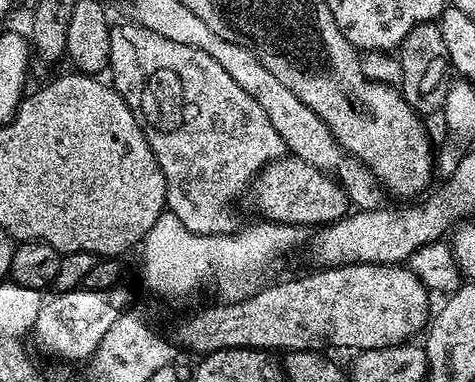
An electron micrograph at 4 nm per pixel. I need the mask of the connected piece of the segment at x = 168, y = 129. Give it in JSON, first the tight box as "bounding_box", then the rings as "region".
{"bounding_box":[109,24,285,234],"region":[[[140,24],[134,26],[118,26],[111,27],[111,61],[109,63],[110,85],[114,86],[116,92],[125,100],[125,104],[129,104],[129,108],[133,112],[133,116],[139,122],[139,127],[145,132],[149,148],[153,148],[153,156],[157,160],[157,164],[161,168],[161,172],[165,176],[165,192],[167,193],[166,209],[173,216],[177,216],[177,220],[181,220],[181,224],[185,224],[185,228],[189,228],[194,234],[233,234],[240,229],[239,214],[235,211],[234,198],[239,198],[243,193],[248,193],[249,187],[254,183],[256,175],[273,161],[284,157],[285,147],[281,140],[281,136],[269,122],[269,117],[265,114],[261,105],[253,100],[249,93],[245,92],[237,81],[233,80],[229,73],[225,72],[221,64],[213,60],[212,56],[207,55],[204,51],[199,51],[195,47],[186,46],[185,44],[177,44],[174,40],[167,40],[164,36],[159,36],[157,32],[150,31]]]}

